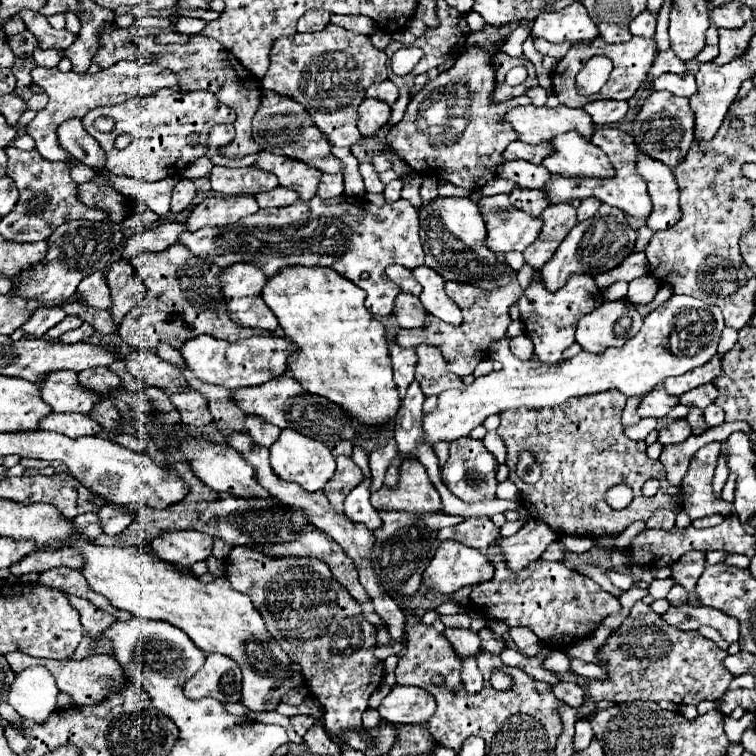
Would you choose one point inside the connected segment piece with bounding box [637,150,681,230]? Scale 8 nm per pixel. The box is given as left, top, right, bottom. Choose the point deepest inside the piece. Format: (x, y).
(663, 190)

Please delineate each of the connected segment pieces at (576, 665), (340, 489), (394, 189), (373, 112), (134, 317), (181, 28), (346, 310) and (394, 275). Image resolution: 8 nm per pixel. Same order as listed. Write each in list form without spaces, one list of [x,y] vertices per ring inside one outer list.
[[[572,659],[570,664],[571,671],[577,675],[601,680],[605,680],[605,678],[607,678],[607,672],[605,672],[605,669],[599,667],[596,664],[585,663],[578,659]]]
[[[337,456],[337,470],[335,474],[329,478],[329,482],[325,484],[323,492],[329,498],[329,502],[333,504],[335,512],[343,514],[343,502],[345,496],[363,480],[363,472],[357,464],[353,464],[351,458],[347,456]]]
[[[393,180],[393,182],[389,182],[387,186],[385,186],[385,190],[383,190],[383,196],[385,196],[385,200],[387,202],[395,202],[395,200],[399,200],[399,194],[401,194],[401,188],[403,188],[403,180]]]
[[[365,98],[359,104],[359,132],[365,138],[377,138],[377,132],[389,120],[389,106],[375,98]]]
[[[175,244],[165,252],[157,254],[139,254],[130,262],[136,274],[147,284],[147,294],[141,302],[137,302],[129,314],[124,317],[119,336],[139,350],[151,350],[159,342],[167,342],[173,348],[179,348],[185,338],[193,338],[197,334],[209,334],[223,340],[239,340],[255,334],[267,336],[267,330],[243,328],[227,316],[225,302],[221,298],[221,290],[217,286],[217,270],[219,266],[205,266],[199,258],[193,258],[185,246]]]
[[[181,16],[181,18],[177,18],[177,26],[175,26],[175,30],[177,32],[181,32],[181,34],[199,34],[203,28],[205,28],[205,20],[201,20],[201,18],[187,18],[187,16]]]
[[[287,266],[267,280],[261,298],[277,316],[285,336],[297,346],[297,350],[289,354],[287,364],[293,378],[305,390],[309,390],[309,394],[327,396],[349,410],[349,414],[353,414],[353,418],[363,424],[385,424],[397,414],[401,402],[393,382],[393,366],[385,340],[385,328],[365,308],[365,292],[359,286],[325,266]]]
[[[393,264],[393,266],[387,268],[387,276],[389,276],[389,280],[393,280],[403,292],[413,294],[413,296],[419,296],[419,294],[421,294],[421,286],[419,286],[419,282],[417,282],[415,278],[411,278],[411,270],[409,270],[409,268]]]

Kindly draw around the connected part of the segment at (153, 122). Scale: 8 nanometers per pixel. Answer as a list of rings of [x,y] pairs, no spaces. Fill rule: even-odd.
[[[167,88],[157,90],[151,96],[131,98],[125,104],[91,110],[83,118],[85,130],[105,150],[105,156],[107,156],[105,168],[111,174],[139,178],[139,180],[161,180],[167,176],[179,176],[193,160],[197,160],[199,156],[203,156],[207,152],[209,130],[221,122],[227,122],[227,124],[235,122],[235,114],[225,104],[221,104],[213,94],[209,94],[209,92],[175,92],[175,90],[167,90]],[[99,116],[111,116],[115,120],[115,130],[99,132],[93,126],[93,122]],[[117,132],[131,134],[131,144],[125,150],[117,150],[113,144]],[[191,132],[199,134],[199,142],[195,146],[189,144],[189,140],[187,140],[187,136]]]

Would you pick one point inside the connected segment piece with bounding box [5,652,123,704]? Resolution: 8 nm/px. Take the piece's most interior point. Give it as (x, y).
(86, 681)

